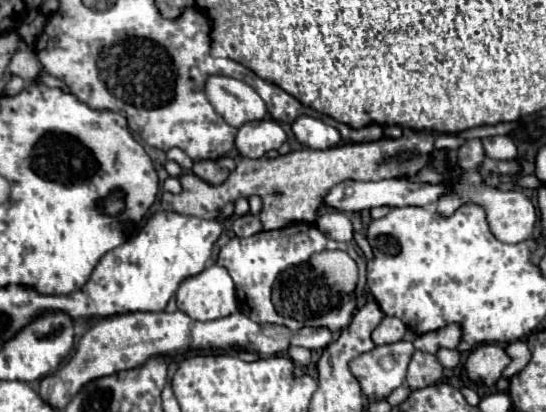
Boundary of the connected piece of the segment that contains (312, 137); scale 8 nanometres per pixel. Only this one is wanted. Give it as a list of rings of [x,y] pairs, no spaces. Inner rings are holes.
[[[301,115],[293,121],[291,125],[297,141],[309,149],[329,149],[335,147],[341,139],[339,131],[331,125],[325,125],[323,121],[309,117],[309,115]]]

